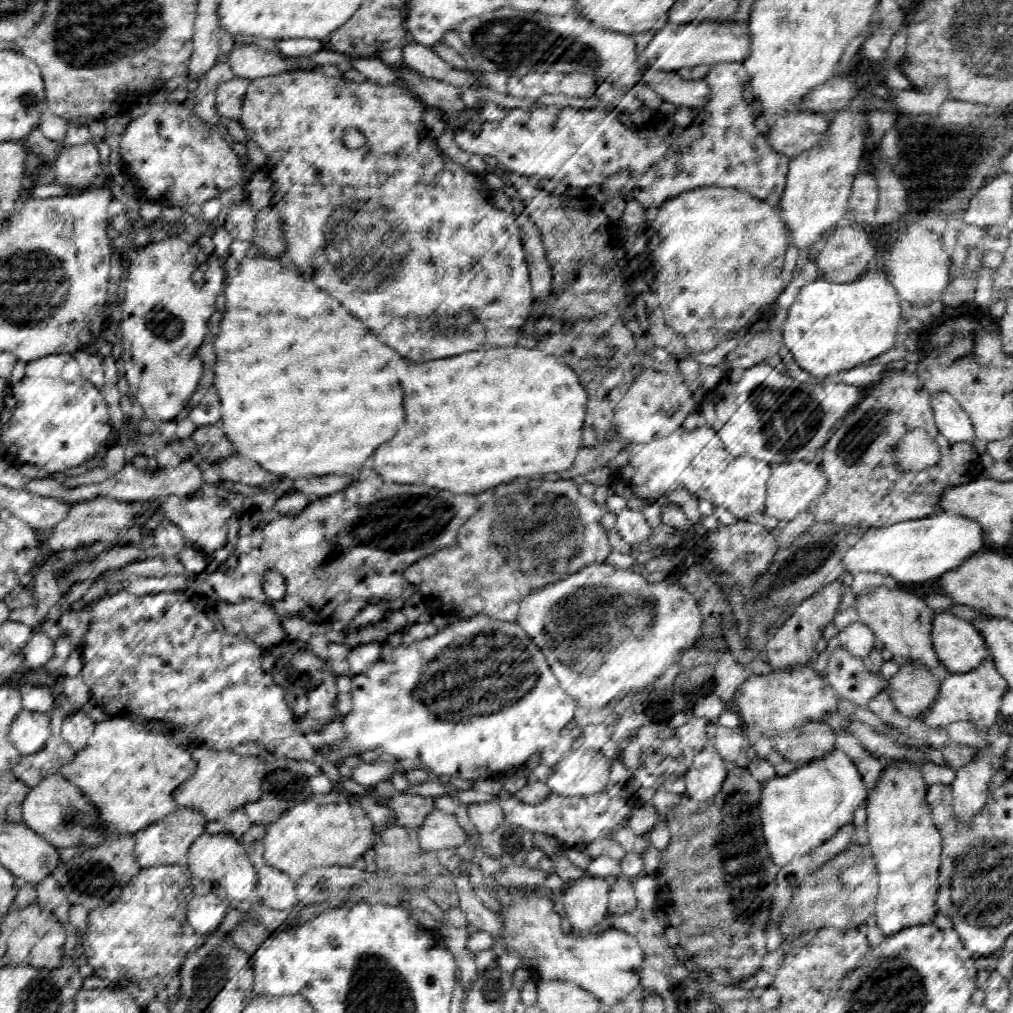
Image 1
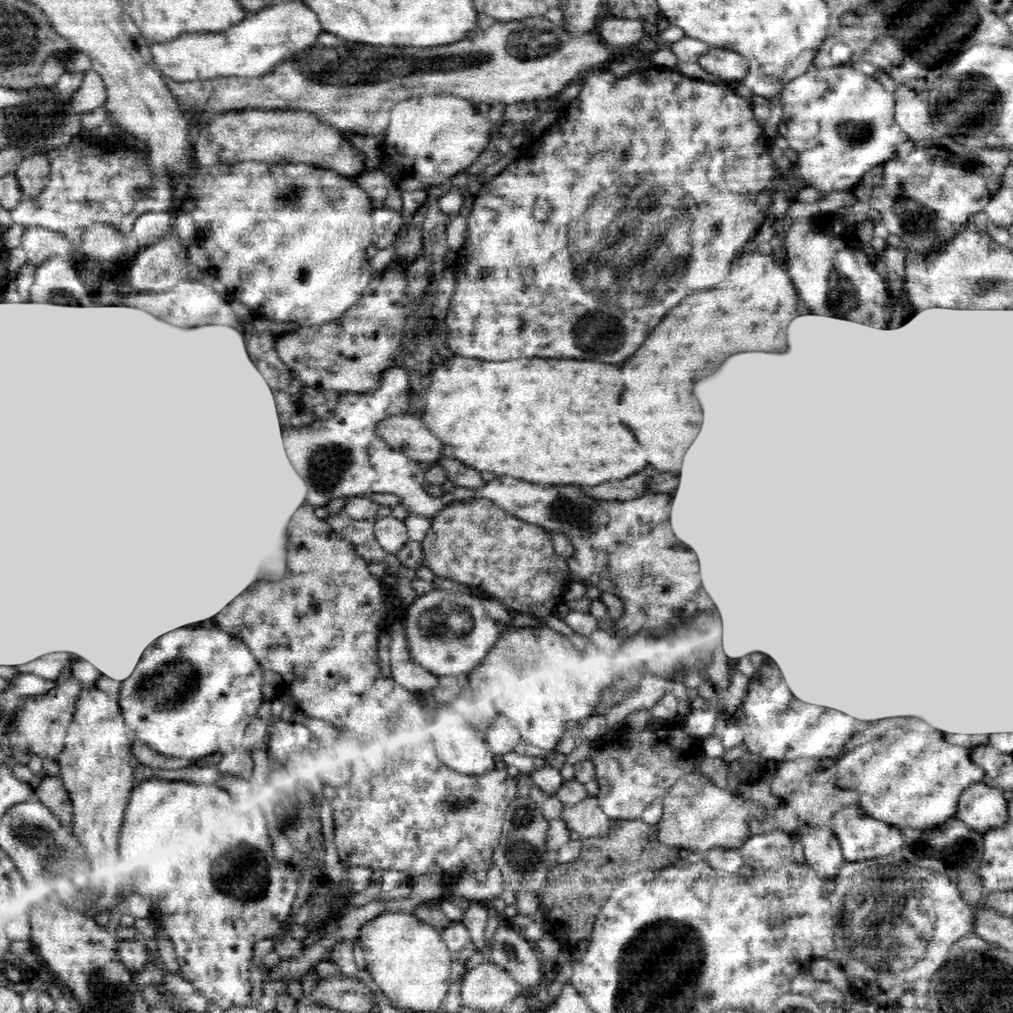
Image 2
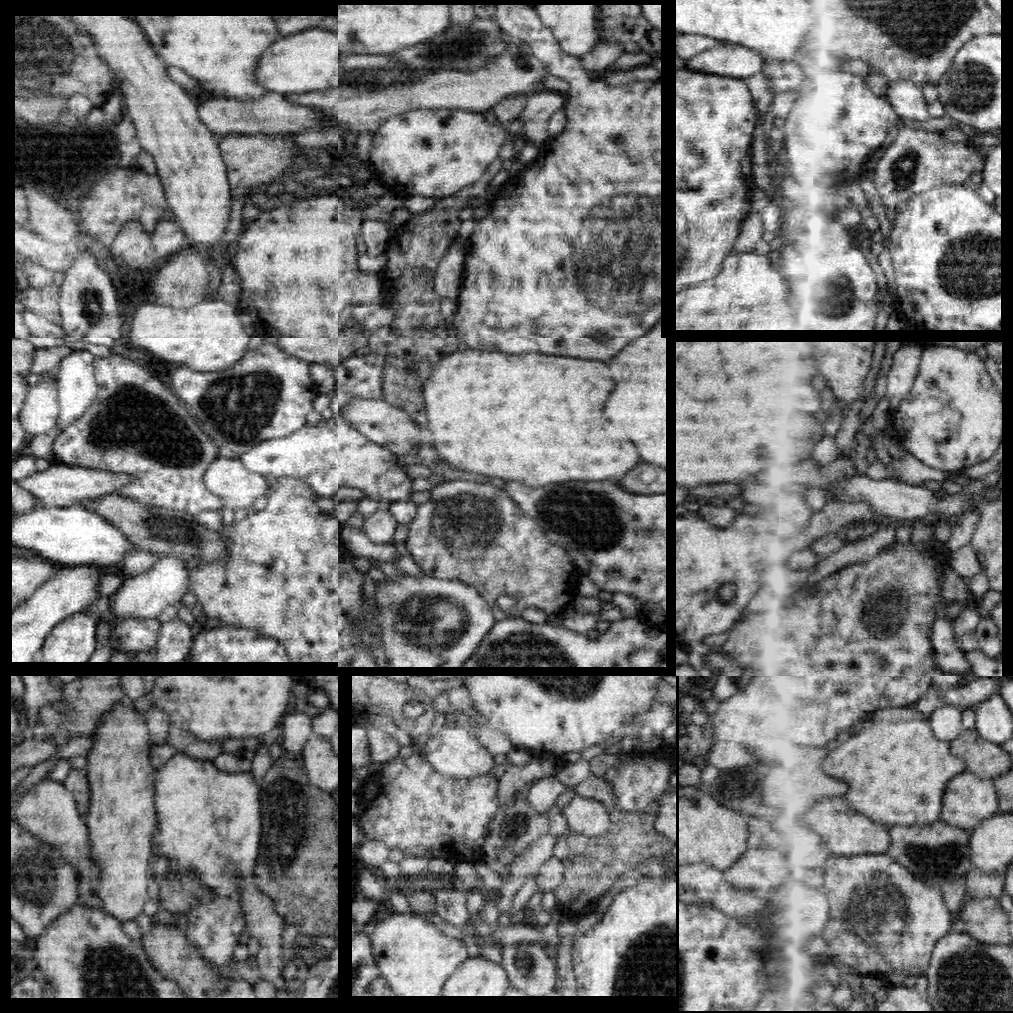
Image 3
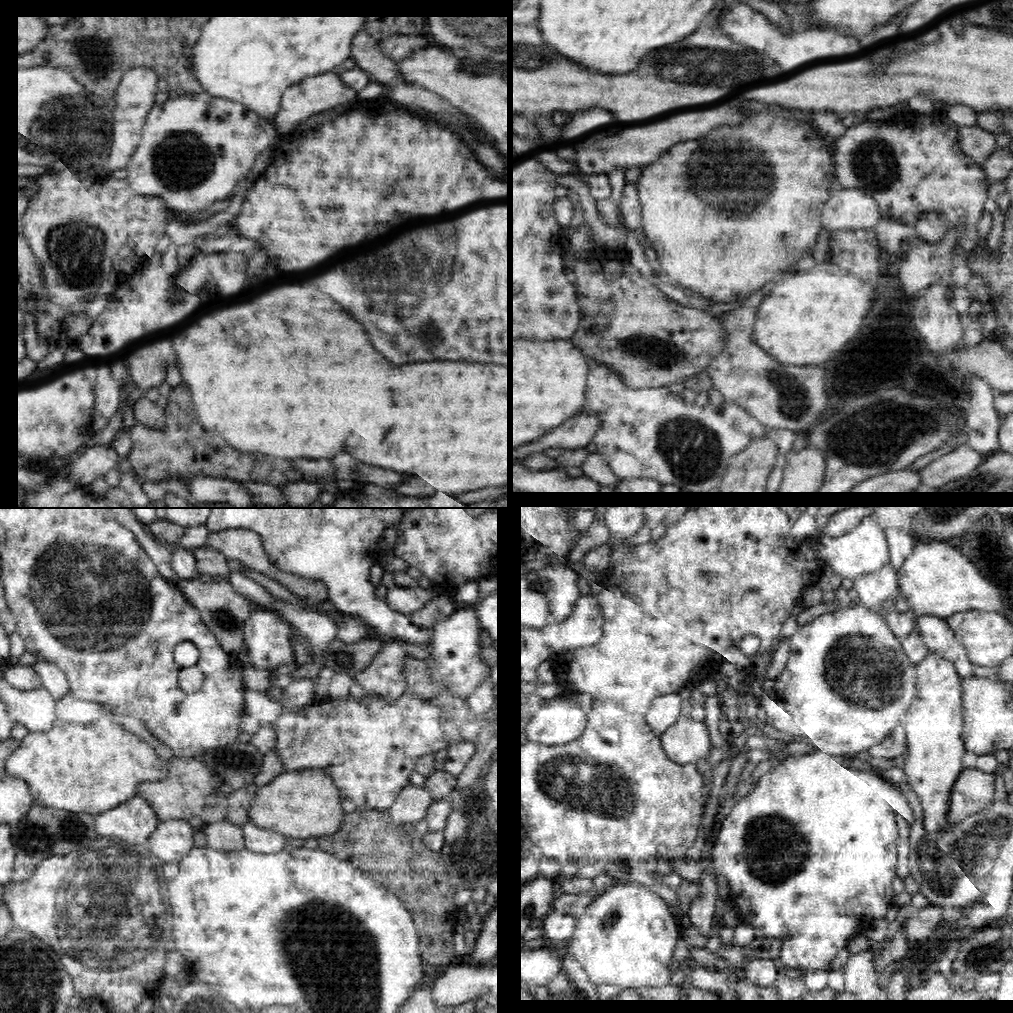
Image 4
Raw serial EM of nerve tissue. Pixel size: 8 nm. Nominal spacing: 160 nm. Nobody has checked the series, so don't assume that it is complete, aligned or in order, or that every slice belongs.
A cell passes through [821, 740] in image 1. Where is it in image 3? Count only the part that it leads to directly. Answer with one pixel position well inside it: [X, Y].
[187, 744]

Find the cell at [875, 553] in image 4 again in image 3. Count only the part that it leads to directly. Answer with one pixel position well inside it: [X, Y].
[145, 595]

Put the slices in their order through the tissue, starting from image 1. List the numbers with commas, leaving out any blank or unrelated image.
1, 3, 2, 4

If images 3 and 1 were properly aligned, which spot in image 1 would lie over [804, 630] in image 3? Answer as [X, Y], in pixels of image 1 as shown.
[195, 633]

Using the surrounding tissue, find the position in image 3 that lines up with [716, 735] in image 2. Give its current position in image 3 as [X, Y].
[709, 744]

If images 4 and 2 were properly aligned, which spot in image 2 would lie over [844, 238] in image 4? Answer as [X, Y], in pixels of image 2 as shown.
[172, 257]

